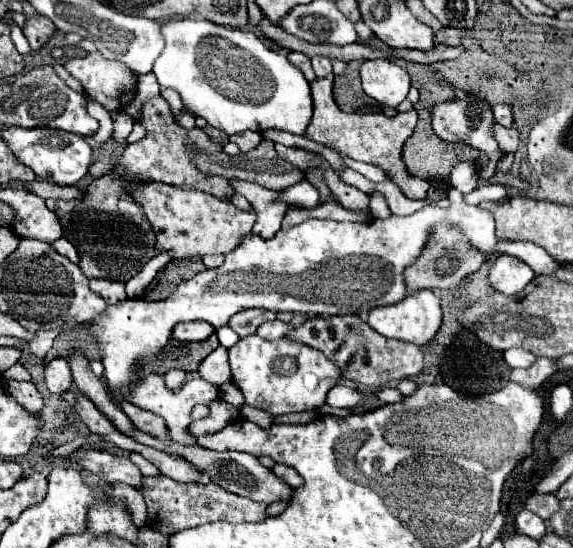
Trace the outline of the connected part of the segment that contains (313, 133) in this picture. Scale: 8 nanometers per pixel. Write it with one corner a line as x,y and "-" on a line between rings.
333,74
311,82
315,112
313,112
305,136
319,144
335,148
339,154
345,154
359,162
367,162
367,164
383,168
383,172
389,176
389,180
393,180
407,198
411,198
411,200
425,198
431,184
427,180
411,176
401,160
403,144
413,134
413,128
417,124
415,112
403,112
403,114
397,114
395,118
387,118
383,114
349,114
349,112
343,112
335,104
331,88
333,88

